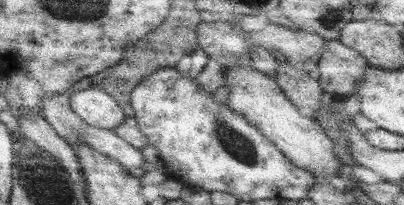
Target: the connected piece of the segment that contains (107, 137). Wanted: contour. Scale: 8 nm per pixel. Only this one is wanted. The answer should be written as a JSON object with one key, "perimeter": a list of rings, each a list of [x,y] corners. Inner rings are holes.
{"perimeter":[[[82,77],[82,79],[80,79],[78,83],[74,83],[74,87],[68,89],[66,93],[56,95],[56,97],[46,97],[46,99],[42,101],[42,115],[44,115],[44,121],[56,131],[58,137],[66,139],[68,145],[72,145],[74,149],[78,149],[78,147],[90,147],[94,153],[100,153],[100,155],[104,155],[106,159],[116,161],[116,163],[122,165],[124,169],[130,169],[130,167],[142,167],[146,161],[142,159],[140,149],[128,145],[124,139],[120,139],[118,135],[114,135],[114,131],[104,131],[104,129],[94,129],[94,127],[90,127],[90,125],[84,123],[78,115],[72,113],[70,103],[68,103],[70,93],[74,93],[76,89],[88,89],[88,87],[92,87],[92,85],[94,85],[94,83],[92,83],[92,77]]]}

